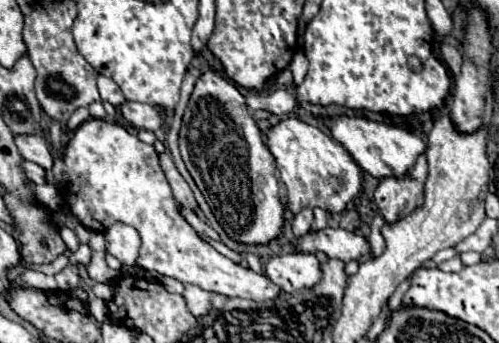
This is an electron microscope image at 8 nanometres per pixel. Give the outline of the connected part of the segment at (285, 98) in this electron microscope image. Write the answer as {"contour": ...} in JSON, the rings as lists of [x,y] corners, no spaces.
{"contour":[[[279,88],[279,90],[275,90],[275,92],[269,94],[269,96],[255,96],[255,94],[251,94],[251,96],[247,96],[245,100],[247,100],[247,106],[249,106],[249,108],[257,106],[257,108],[267,110],[267,112],[277,114],[277,116],[291,114],[293,108],[295,108],[295,104],[297,104],[295,96],[293,96],[291,92],[287,92],[285,88]]]}

